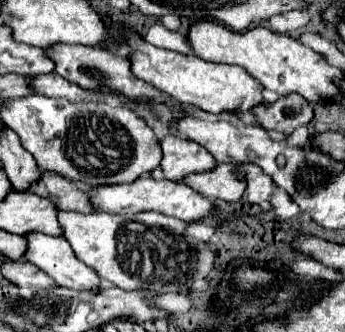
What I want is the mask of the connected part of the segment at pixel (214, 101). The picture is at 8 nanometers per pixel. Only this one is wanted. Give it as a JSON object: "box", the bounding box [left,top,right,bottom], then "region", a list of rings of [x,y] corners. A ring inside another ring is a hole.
{"box":[120,24,264,112],"region":[[[120,24],[122,28],[122,40],[120,44],[128,46],[132,50],[130,54],[130,68],[132,74],[148,84],[152,84],[154,88],[158,88],[160,92],[166,92],[168,96],[172,96],[178,104],[190,104],[190,106],[198,106],[206,112],[242,112],[248,108],[254,108],[256,104],[260,104],[264,98],[260,94],[260,84],[240,66],[230,66],[230,64],[214,64],[214,62],[206,62],[198,56],[192,54],[180,54],[180,52],[172,52],[172,50],[164,50],[158,46],[148,44],[140,34],[136,34],[136,30]]]}

